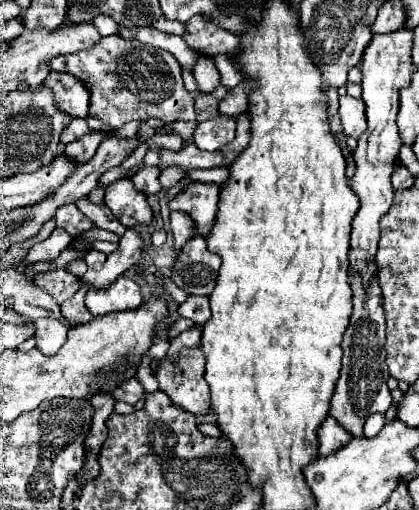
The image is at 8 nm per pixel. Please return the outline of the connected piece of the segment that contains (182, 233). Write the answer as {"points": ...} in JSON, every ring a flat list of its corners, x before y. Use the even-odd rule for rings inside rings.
{"points":[[172,212,170,214,170,226,172,226,172,234,174,234,174,250,176,254,180,254,182,246,192,238,196,236,196,224,194,220,184,214,184,212]]}

